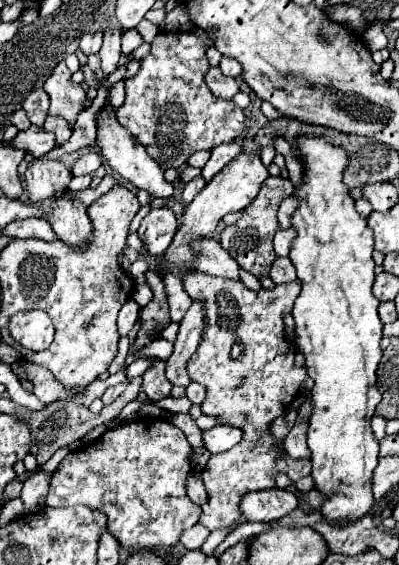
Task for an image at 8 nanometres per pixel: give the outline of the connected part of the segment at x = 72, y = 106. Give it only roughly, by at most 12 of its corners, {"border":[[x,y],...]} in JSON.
{"border":[[60,61],[46,79],[50,115],[64,117],[74,129],[86,93],[70,83]]}

